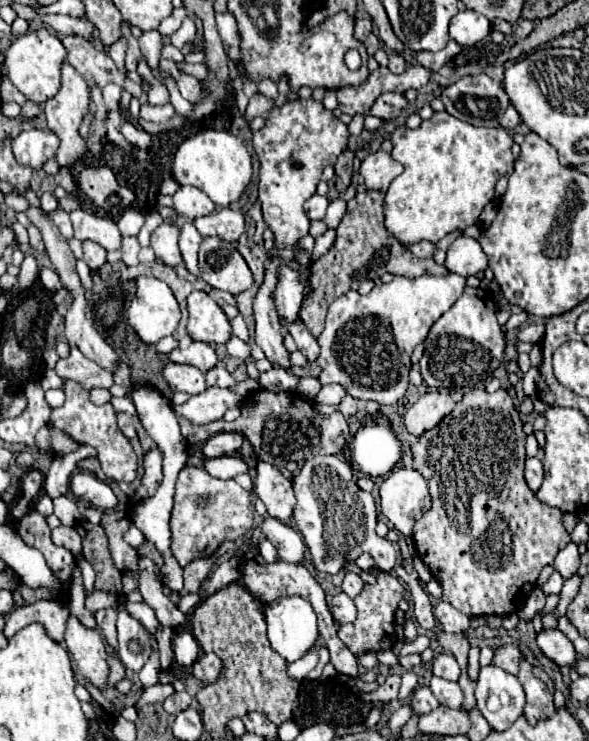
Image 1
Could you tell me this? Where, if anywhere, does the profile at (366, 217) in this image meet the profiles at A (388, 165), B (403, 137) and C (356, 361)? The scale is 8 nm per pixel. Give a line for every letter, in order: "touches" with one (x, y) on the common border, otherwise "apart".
A: touches (377, 191)
B: touches (385, 224)
C: touches (329, 306)

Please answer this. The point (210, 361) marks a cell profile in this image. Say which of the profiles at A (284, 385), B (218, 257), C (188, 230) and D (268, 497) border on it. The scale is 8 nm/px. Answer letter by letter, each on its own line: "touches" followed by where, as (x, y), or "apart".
A: apart
B: apart
C: apart
D: apart

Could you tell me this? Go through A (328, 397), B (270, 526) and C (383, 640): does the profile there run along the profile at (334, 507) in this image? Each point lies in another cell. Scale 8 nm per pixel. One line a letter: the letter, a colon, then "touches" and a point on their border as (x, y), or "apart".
A: apart
B: touches (302, 537)
C: touches (384, 571)

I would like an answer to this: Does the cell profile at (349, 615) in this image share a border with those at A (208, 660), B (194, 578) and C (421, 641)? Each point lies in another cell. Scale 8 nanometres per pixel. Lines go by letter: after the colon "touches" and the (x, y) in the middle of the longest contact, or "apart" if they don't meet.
A: apart
B: apart
C: apart

